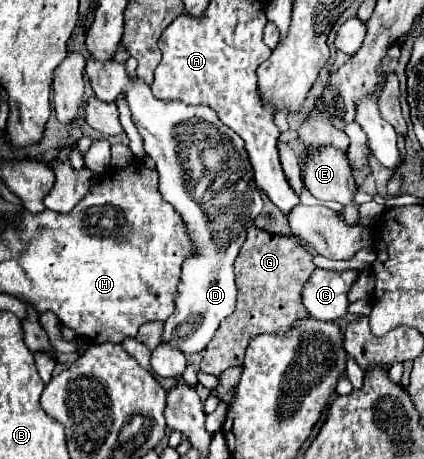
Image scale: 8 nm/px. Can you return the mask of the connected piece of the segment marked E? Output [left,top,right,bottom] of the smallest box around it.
[302,147,356,203]

